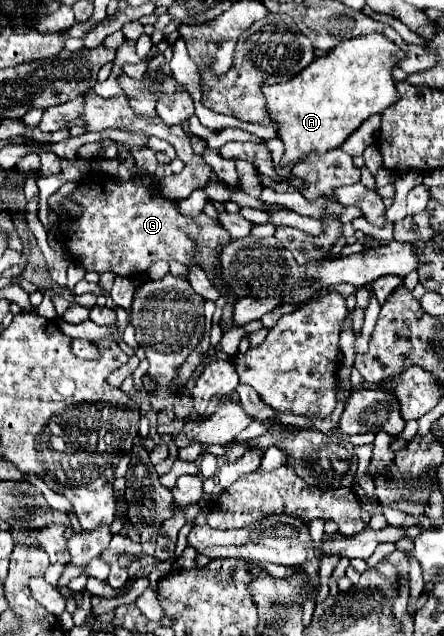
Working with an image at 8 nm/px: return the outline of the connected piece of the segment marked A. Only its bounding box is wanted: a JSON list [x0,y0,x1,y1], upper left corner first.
[262,34,406,166]

